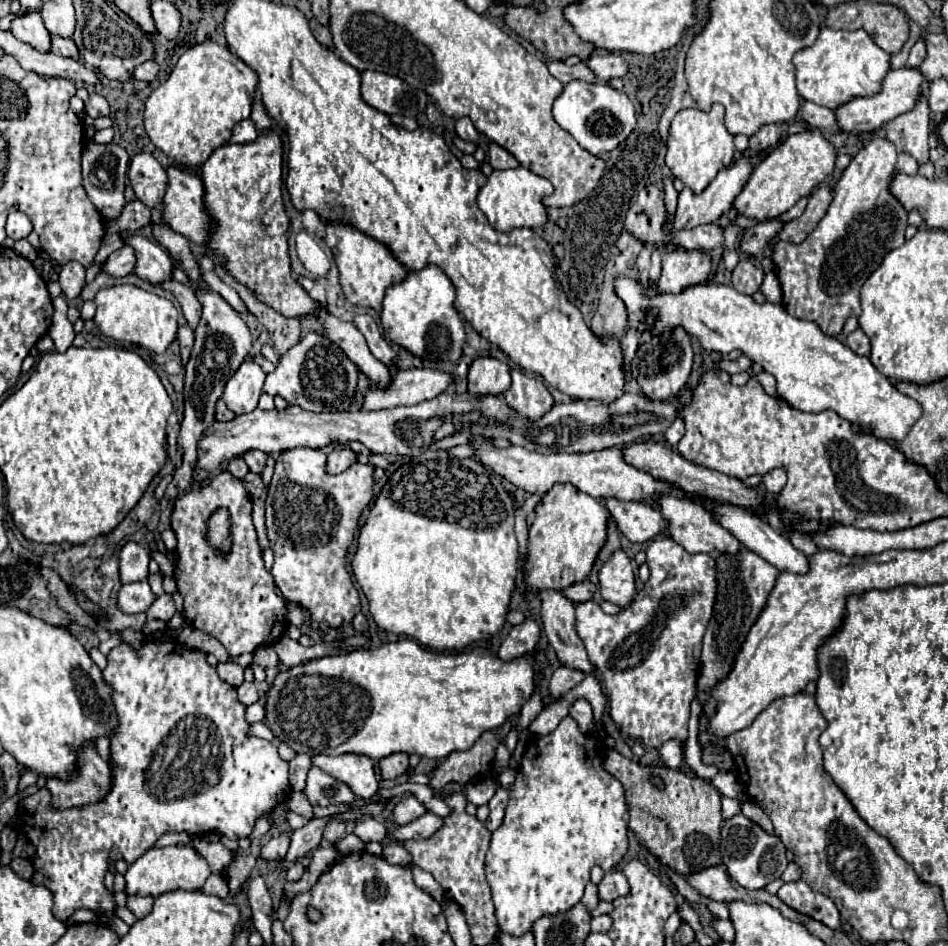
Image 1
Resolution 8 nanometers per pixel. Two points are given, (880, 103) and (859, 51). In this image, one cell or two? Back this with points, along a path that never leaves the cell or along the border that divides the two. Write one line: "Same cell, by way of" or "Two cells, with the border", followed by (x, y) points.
Two cells, with the border (835, 111), (843, 106), (843, 104), (847, 104), (847, 102), (855, 98), (874, 96), (881, 92), (882, 83), (887, 74), (892, 70)

